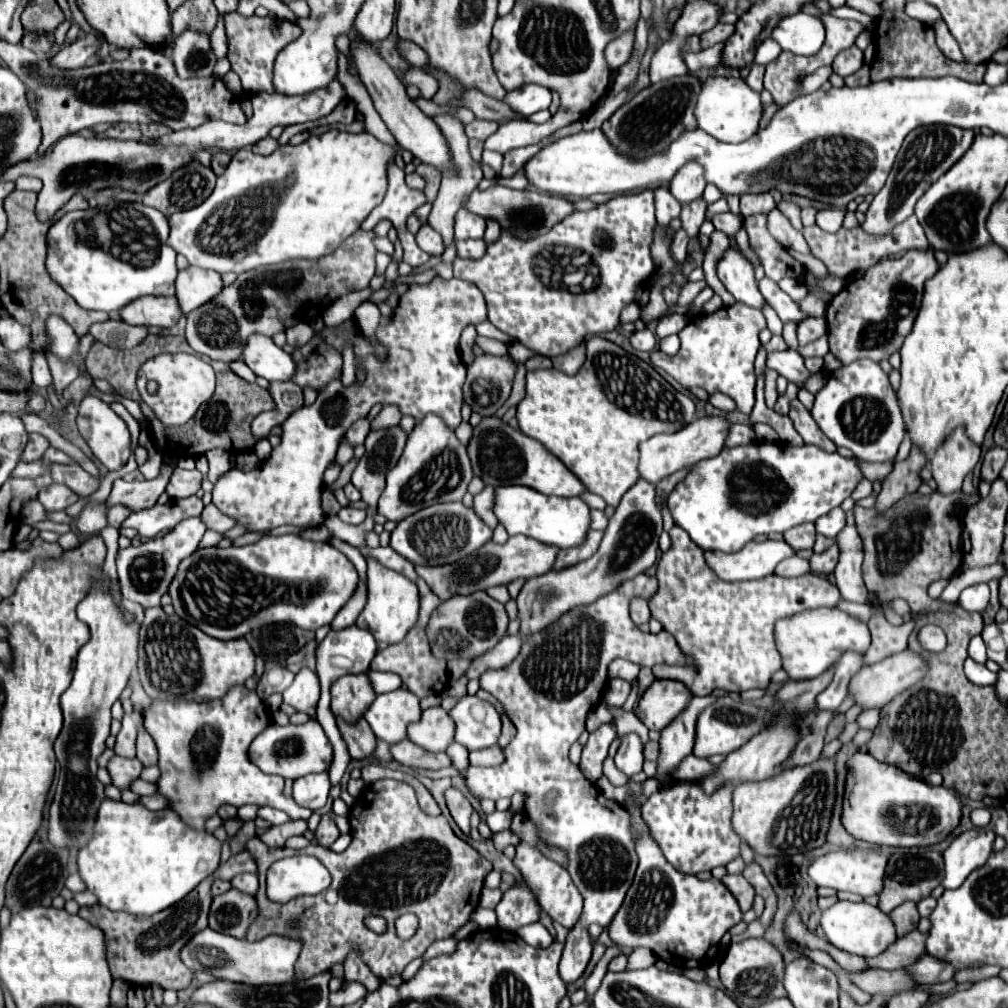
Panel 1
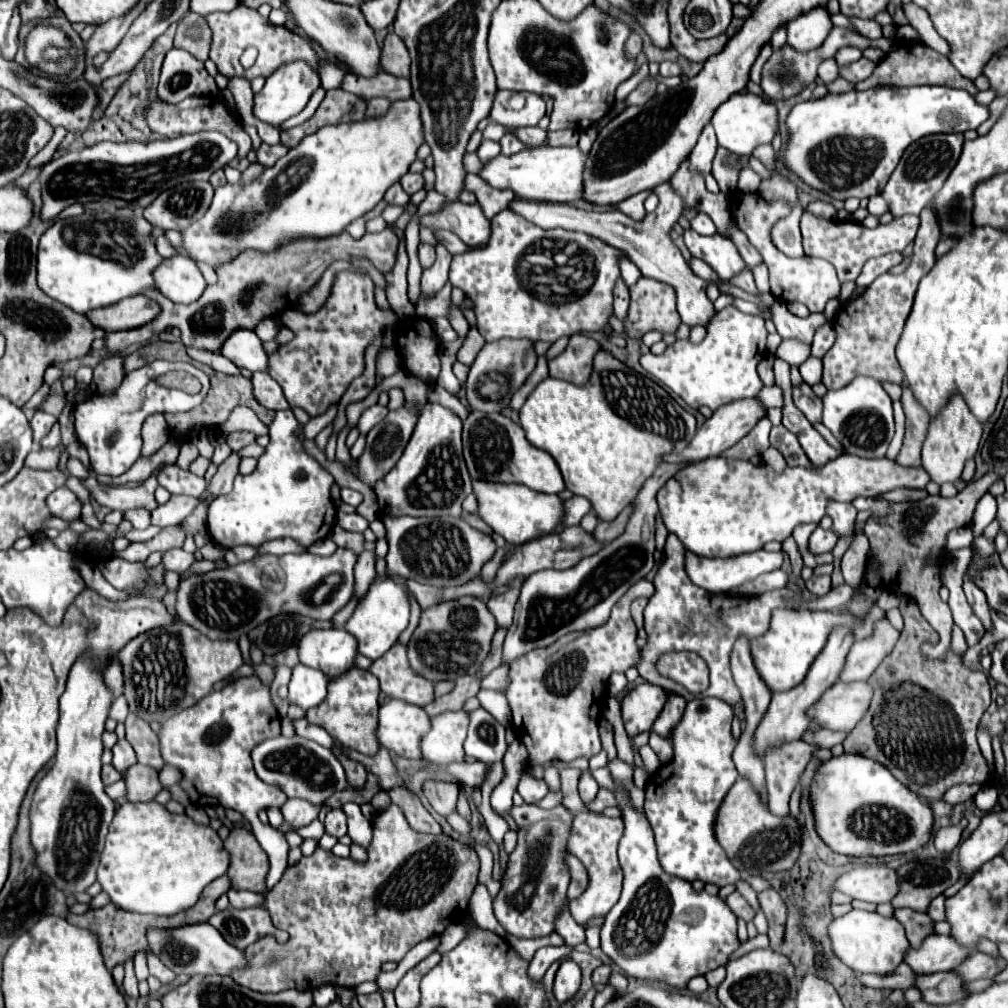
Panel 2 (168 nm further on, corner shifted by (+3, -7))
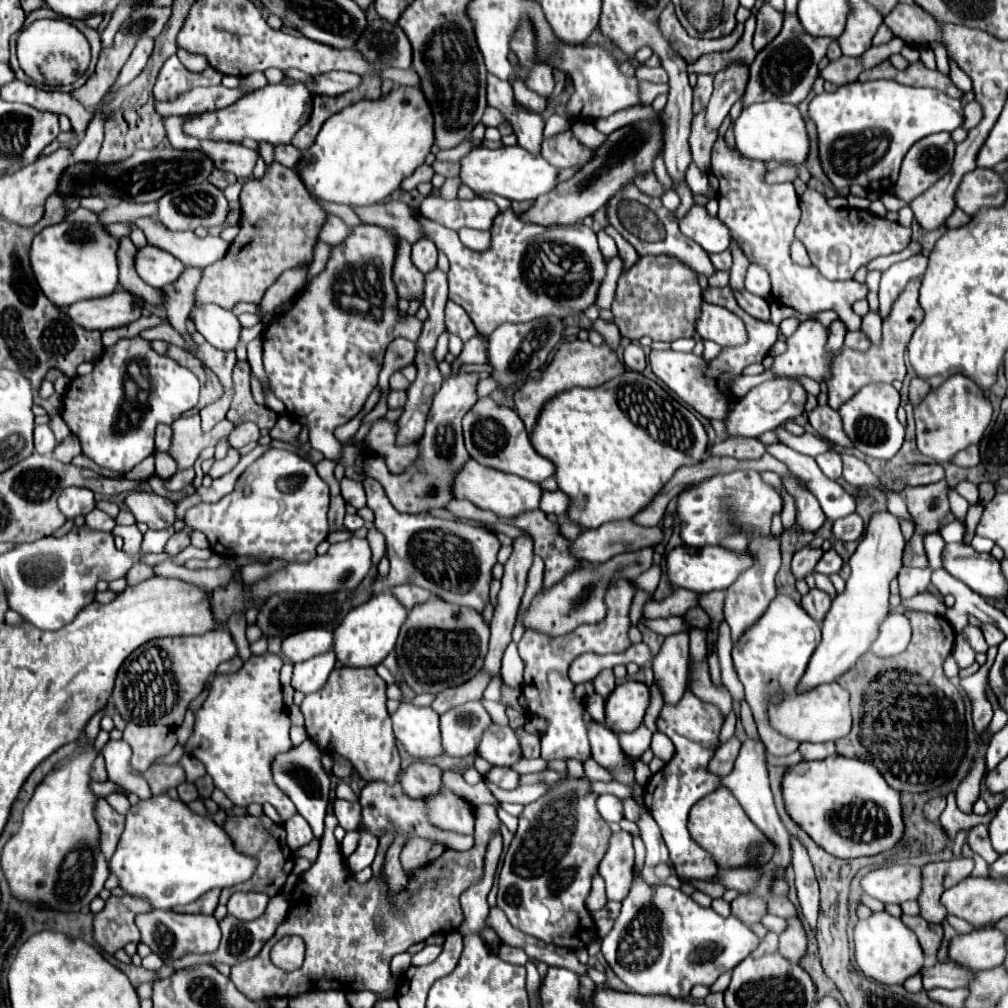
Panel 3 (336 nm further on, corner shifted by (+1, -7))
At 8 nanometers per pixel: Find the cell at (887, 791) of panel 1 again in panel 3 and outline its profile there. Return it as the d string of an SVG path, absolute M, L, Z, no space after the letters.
M829 756L815 762L799 762L785 770L781 780L781 792L785 810L791 816L791 820L801 826L809 838L819 844L827 854L837 858L859 858L859 856L875 856L889 848L893 848L899 842L899 836L903 836L903 818L899 808L899 792L895 792L883 776L879 776L879 770L859 758L845 758L845 756Z

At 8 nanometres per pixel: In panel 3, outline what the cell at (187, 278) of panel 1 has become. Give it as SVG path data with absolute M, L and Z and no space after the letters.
M149 242L143 248L137 248L137 252L135 252L137 274L141 276L141 280L145 280L147 284L151 284L155 288L163 288L165 284L175 282L175 278L179 278L183 268L185 266L179 258L175 258L173 254L161 250Z

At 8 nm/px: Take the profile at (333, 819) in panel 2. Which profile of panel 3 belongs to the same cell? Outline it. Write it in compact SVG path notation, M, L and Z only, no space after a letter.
M335 800L333 802L335 816L339 820L339 826L345 830L357 830L361 824L361 804L359 802L349 802L349 800Z

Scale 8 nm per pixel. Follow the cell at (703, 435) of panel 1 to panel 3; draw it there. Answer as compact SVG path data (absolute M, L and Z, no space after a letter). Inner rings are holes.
M773 378L763 382L761 386L753 388L749 394L745 394L741 400L737 400L733 412L725 420L729 436L759 436L767 430L773 430L787 420L795 420L805 412L803 402L807 402L807 392L805 388L795 380L795 378ZM805 398L805 400L803 400Z

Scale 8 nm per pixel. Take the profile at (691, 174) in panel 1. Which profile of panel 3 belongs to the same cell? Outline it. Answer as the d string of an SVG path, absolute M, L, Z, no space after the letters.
M733 62L715 74L715 90L707 104L707 124L719 128L727 118L731 106L741 100L749 80L749 66L743 62Z

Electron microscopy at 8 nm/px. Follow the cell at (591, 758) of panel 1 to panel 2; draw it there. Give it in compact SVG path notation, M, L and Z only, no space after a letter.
M589 768L583 770L583 772L581 772L581 778L579 778L579 796L581 796L581 800L583 800L583 802L593 800L595 794L597 794L597 790L599 790L599 786L597 786L597 782L593 780L591 770L589 770Z

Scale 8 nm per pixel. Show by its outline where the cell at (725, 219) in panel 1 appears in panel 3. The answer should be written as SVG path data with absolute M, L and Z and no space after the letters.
M751 264L747 270L747 278L745 278L745 288L755 294L761 296L769 302L773 302L771 298L771 284L769 284L769 276L763 268L757 268L757 264Z

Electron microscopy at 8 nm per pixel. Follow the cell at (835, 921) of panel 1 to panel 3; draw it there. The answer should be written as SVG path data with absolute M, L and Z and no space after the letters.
M875 912L871 918L859 920L853 938L855 938L855 962L859 970L881 984L887 986L903 984L909 976L915 976L925 964L925 956L917 936L899 918L893 918L887 912Z

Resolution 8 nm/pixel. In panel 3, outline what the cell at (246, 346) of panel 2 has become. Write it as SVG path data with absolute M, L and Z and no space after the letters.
M201 304L193 306L189 318L209 344L219 350L235 350L241 324L231 310L219 308L217 304Z

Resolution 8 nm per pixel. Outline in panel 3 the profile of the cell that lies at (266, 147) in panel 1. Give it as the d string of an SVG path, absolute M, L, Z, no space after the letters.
M281 146L281 148L275 148L275 160L281 162L283 166L287 168L295 168L297 162L301 158L301 150L295 148L295 146Z

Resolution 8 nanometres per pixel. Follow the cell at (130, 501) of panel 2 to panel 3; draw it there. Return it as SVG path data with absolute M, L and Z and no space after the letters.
M127 492L125 504L137 518L137 522L145 522L151 530L171 528L175 520L175 504L169 498L157 496L153 492Z

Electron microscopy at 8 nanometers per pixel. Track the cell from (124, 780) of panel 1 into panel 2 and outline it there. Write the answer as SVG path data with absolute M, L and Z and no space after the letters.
M135 764L127 768L123 774L123 780L127 786L125 798L129 802L149 802L155 798L159 790L163 790L163 786L157 780L157 770L143 764Z

